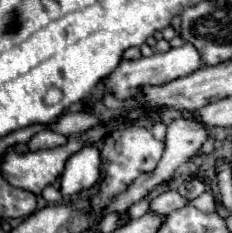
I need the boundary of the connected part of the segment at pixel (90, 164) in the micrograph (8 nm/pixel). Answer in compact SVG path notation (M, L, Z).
M86 144L80 152L66 160L64 174L60 178L60 192L70 198L86 188L92 188L100 180L100 150L96 144Z

